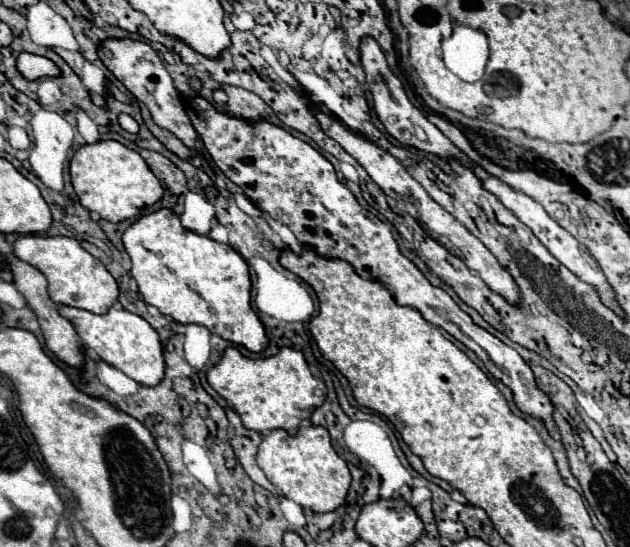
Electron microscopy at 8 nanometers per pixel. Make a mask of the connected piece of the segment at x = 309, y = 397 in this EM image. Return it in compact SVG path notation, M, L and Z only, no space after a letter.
M227 347L221 361L207 371L207 381L239 413L243 425L257 433L285 429L295 435L301 421L325 401L327 391L325 383L309 371L303 353L293 347L283 347L267 359L251 359L241 355L237 347Z

